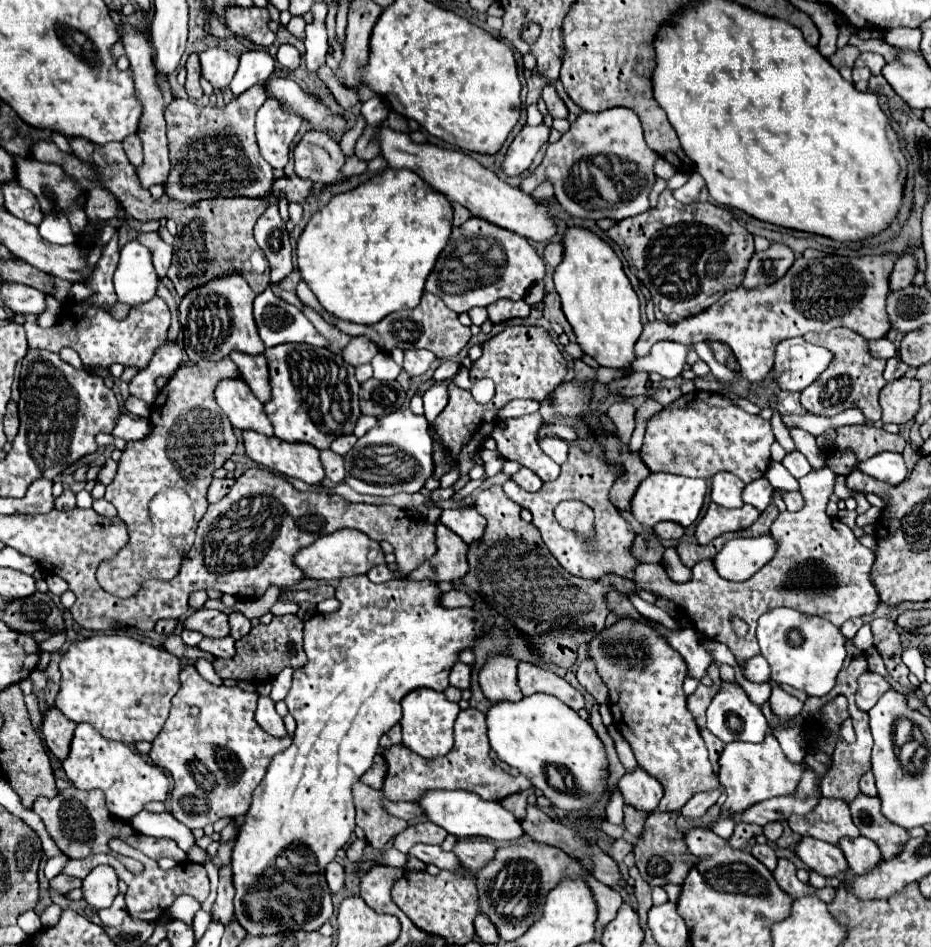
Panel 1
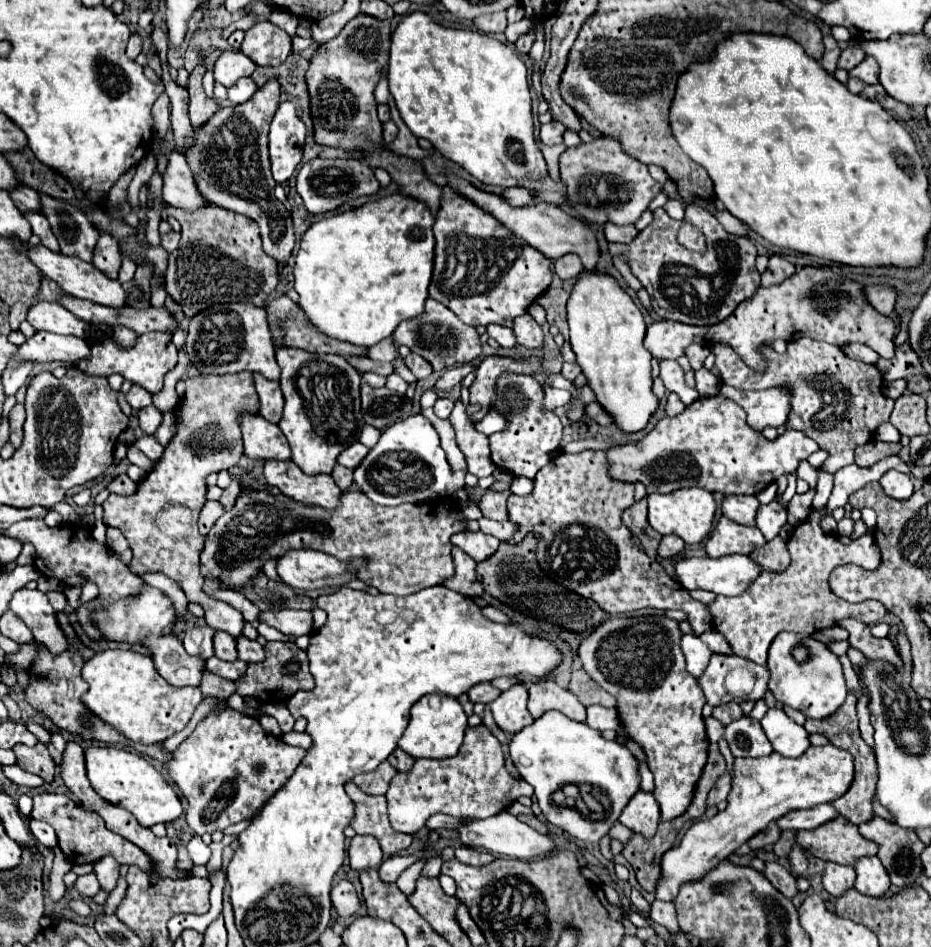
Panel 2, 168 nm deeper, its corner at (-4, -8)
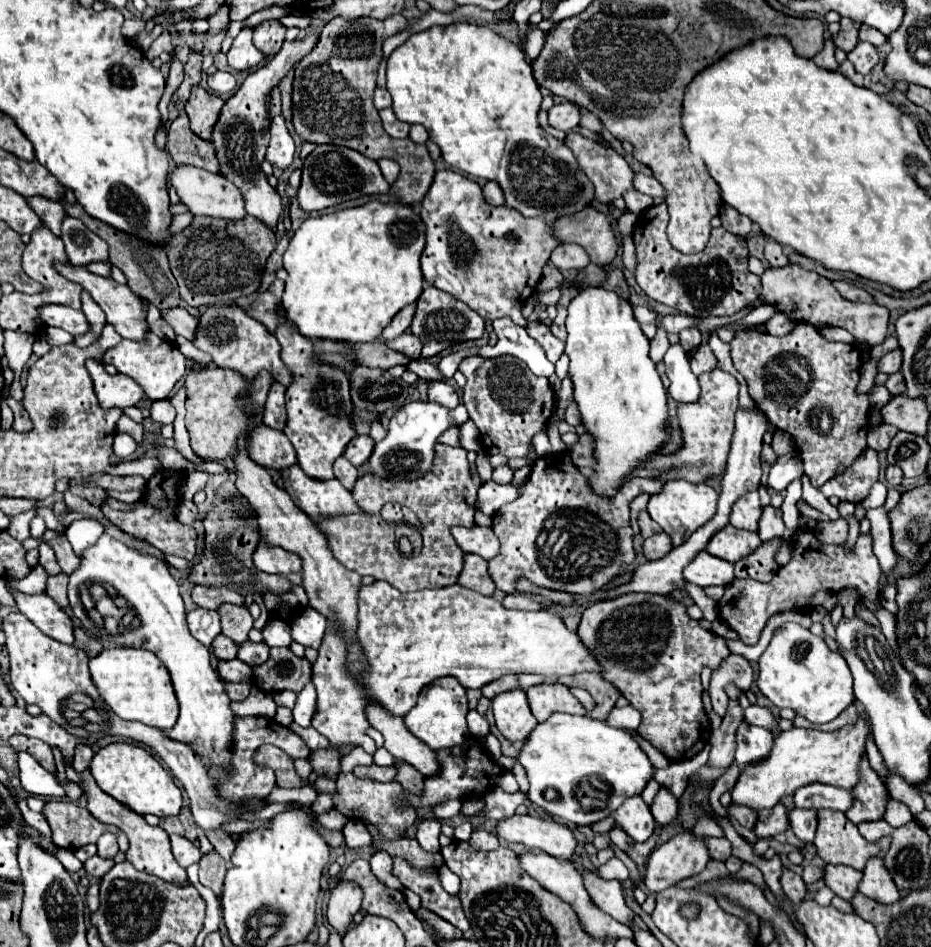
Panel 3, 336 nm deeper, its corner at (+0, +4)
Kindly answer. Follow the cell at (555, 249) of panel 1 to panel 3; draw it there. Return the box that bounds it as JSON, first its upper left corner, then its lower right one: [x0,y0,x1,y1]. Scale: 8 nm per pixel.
[551,244,589,270]

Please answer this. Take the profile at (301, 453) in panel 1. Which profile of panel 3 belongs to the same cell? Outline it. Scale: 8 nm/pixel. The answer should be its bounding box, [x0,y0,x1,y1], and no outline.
[281,464,359,518]

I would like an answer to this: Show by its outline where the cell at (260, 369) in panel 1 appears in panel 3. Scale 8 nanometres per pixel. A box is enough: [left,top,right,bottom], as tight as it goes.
[263,382,285,430]

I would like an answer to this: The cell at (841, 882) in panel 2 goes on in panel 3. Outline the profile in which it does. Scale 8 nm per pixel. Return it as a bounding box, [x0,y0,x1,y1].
[823,864,863,900]

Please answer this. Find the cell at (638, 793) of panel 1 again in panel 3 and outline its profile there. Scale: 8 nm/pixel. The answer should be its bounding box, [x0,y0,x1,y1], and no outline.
[613,796,655,842]

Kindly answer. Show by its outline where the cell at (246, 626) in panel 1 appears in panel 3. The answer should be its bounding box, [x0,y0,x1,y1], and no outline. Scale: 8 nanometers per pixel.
[237,642,269,666]

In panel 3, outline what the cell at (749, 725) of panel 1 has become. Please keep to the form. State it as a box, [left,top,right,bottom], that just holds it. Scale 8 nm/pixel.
[735,720,773,766]

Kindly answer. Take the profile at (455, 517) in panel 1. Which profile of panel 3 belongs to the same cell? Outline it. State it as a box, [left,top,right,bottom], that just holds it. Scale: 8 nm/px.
[451,526,499,560]

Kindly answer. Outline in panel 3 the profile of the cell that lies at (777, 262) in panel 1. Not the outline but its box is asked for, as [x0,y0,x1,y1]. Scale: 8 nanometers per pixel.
[765,240,789,268]

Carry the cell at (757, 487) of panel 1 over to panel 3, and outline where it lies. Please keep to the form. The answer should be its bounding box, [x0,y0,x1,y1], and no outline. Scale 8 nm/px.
[759,506,787,542]

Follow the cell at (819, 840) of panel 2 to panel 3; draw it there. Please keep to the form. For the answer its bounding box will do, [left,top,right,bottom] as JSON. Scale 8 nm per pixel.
[815,810,889,870]

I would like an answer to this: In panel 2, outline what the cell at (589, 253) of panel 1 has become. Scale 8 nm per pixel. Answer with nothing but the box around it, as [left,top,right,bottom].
[567,274,659,434]

